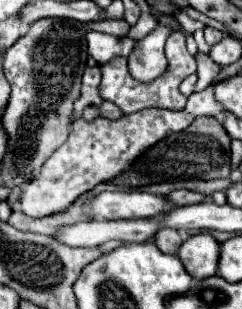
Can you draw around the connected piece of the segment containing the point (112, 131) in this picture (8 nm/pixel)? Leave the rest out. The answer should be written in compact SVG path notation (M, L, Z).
M210 84L202 92L194 92L188 96L184 110L162 110L162 108L148 108L144 112L122 116L120 120L106 120L106 118L94 118L92 122L86 122L82 118L74 120L74 128L68 136L68 140L44 162L40 174L34 178L34 182L28 182L22 188L20 194L20 210L30 218L44 218L52 214L66 212L76 198L90 192L94 186L114 180L122 172L126 172L148 148L164 140L168 134L180 132L192 124L198 116L214 116L218 118L222 108L216 104L216 98L212 96L214 86Z

